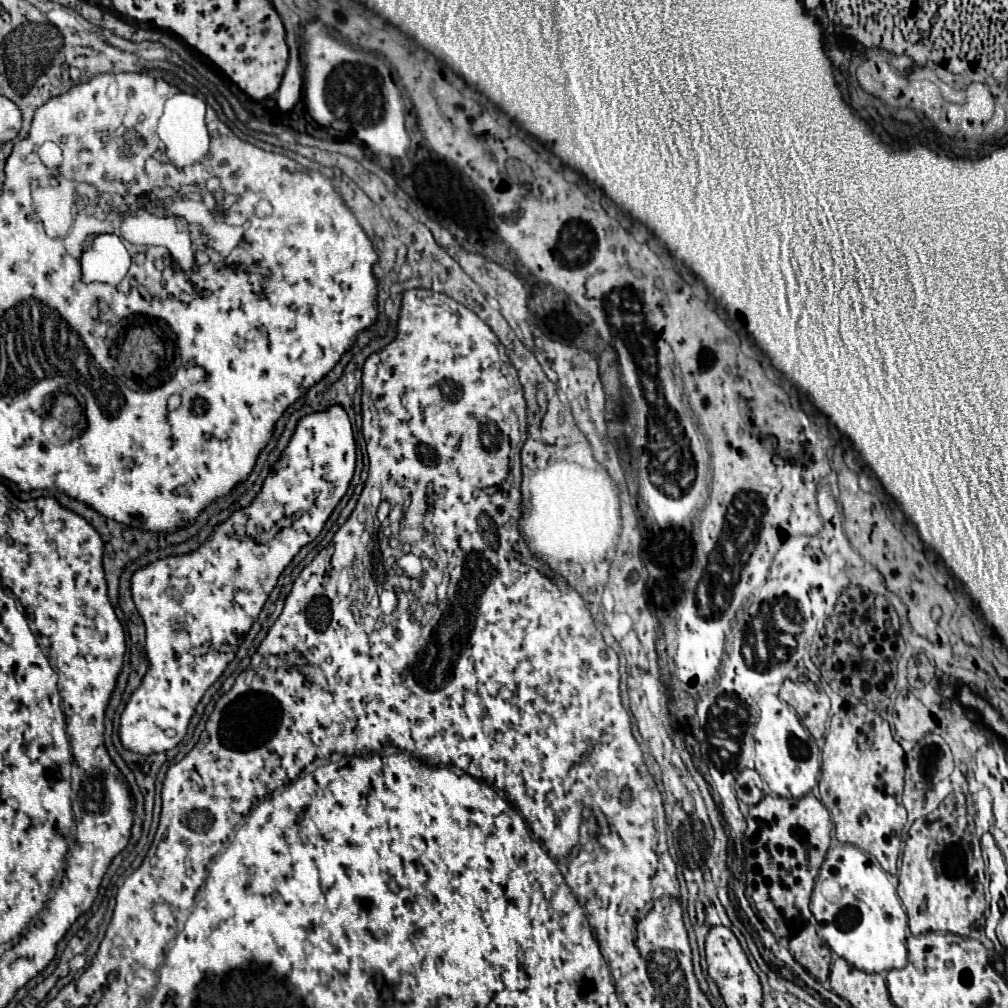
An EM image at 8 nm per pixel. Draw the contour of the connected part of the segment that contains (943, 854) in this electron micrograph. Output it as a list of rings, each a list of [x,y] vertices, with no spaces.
[[[951,792],[937,810],[911,824],[901,860],[897,890],[903,900],[903,910],[907,910],[911,932],[951,932],[969,936],[971,926],[983,918],[987,904],[985,864],[963,794]]]

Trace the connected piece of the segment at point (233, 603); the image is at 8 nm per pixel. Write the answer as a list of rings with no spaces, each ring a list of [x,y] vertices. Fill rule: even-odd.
[[[331,404],[321,412],[307,414],[297,422],[287,448],[265,478],[261,492],[247,508],[233,512],[225,522],[217,524],[209,540],[205,540],[197,550],[181,556],[159,558],[133,572],[131,596],[147,630],[145,650],[149,670],[121,714],[119,738],[127,750],[135,754],[153,754],[175,748],[183,740],[195,706],[235,658],[239,640],[245,638],[257,620],[281,572],[305,544],[319,536],[333,508],[345,496],[353,470],[355,440],[351,420],[341,404]],[[165,728],[175,728],[175,736],[165,736]]]

